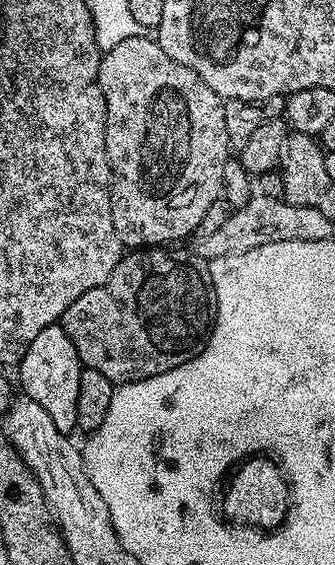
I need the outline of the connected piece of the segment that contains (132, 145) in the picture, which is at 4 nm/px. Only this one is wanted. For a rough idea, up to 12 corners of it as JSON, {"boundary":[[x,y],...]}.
{"boundary":[[151,36],[100,58],[114,231],[191,238],[224,101]]}

